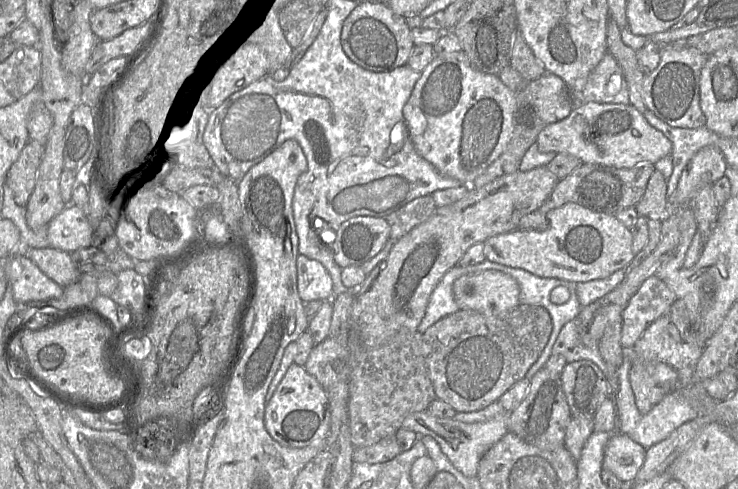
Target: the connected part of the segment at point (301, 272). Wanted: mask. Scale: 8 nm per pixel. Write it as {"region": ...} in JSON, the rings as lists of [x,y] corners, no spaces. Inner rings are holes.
{"region":[[[298,254],[296,265],[297,289],[303,302],[333,297],[333,281],[323,264]]]}

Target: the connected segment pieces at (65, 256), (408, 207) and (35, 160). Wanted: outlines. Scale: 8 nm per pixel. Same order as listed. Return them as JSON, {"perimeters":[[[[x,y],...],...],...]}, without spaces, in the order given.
{"perimeters":[[[[52,247],[28,249],[26,254],[40,270],[55,281],[66,287],[76,282],[81,275],[78,266],[68,252]]],[[[432,195],[413,199],[385,217],[390,225],[390,239],[398,240],[415,226],[426,221],[437,209]]],[[[29,140],[6,175],[6,184],[11,188],[15,202],[20,206],[26,206],[35,187],[44,146],[45,143]]]]}

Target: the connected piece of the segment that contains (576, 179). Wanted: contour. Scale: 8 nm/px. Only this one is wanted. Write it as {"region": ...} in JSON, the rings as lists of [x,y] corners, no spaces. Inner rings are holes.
{"region":[[[582,164],[553,188],[547,200],[535,211],[524,215],[518,229],[544,230],[548,226],[547,212],[566,203],[574,202],[588,209],[615,214],[627,207],[635,207],[643,196],[650,176],[655,171],[654,164],[643,164],[634,168],[615,168],[601,164]]]}

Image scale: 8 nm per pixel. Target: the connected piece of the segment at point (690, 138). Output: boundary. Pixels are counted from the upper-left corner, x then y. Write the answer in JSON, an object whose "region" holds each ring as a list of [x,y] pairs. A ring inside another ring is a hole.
{"region":[[[650,110],[642,113],[647,122],[655,129],[661,131],[672,144],[671,157],[673,161],[673,171],[667,180],[668,198],[675,191],[680,177],[680,171],[686,166],[688,161],[703,147],[714,146],[714,141],[720,141],[716,134],[707,127],[696,129],[671,127]],[[678,179],[678,180],[677,180]]]}

